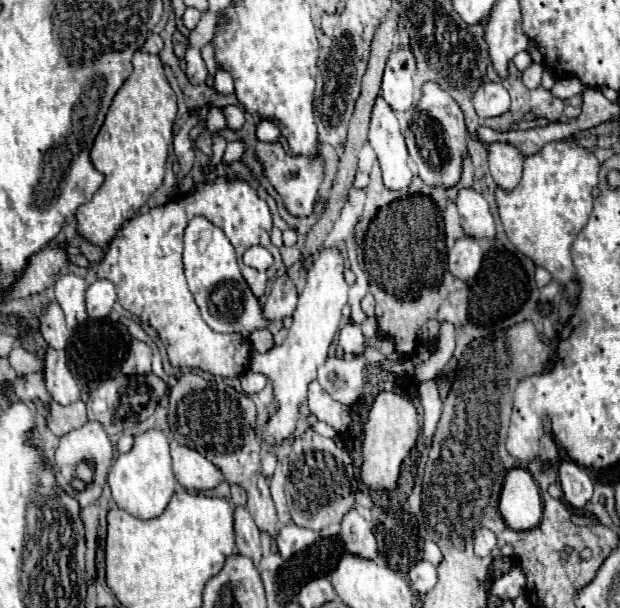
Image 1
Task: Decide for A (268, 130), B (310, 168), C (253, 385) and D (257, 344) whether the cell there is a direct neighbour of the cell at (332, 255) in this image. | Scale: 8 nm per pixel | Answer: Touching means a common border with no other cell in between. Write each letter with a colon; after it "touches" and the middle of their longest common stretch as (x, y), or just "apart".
A: apart
B: apart
C: touches (260, 373)
D: touches (263, 352)

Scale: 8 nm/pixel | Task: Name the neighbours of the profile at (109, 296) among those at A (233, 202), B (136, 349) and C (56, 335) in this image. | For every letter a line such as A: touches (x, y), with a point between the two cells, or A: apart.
A: touches (113, 286)
B: apart
C: apart

